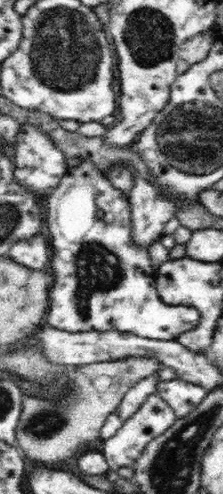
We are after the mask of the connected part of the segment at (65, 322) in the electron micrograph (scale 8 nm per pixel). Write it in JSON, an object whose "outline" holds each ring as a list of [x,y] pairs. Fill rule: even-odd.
{"outline":[[[83,163],[75,168],[72,168],[66,174],[61,181],[59,186],[53,190],[53,192],[45,199],[45,234],[47,242],[50,245],[50,262],[47,266],[47,274],[51,276],[49,286],[49,308],[47,308],[47,324],[51,324],[53,328],[59,328],[60,332],[65,333],[88,333],[103,332],[108,330],[119,331],[122,333],[135,334],[141,338],[150,338],[151,341],[170,341],[176,340],[176,338],[183,333],[193,330],[200,322],[200,312],[193,307],[181,306],[169,306],[165,304],[156,291],[156,275],[151,267],[151,259],[149,259],[149,253],[145,253],[145,249],[135,249],[130,244],[130,218],[129,218],[129,201],[128,198],[119,191],[119,189],[113,187],[111,182],[105,178],[104,172],[97,167],[89,163]]]}

